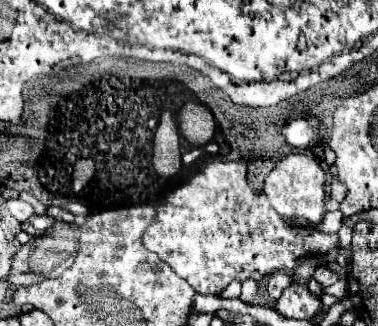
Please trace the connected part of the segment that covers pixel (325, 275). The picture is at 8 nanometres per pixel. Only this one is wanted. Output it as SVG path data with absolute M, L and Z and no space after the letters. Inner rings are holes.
M325 266L317 268L317 270L315 270L315 274L313 274L313 278L315 278L321 286L331 286L331 284L335 284L335 282L337 282L337 274L335 274L335 272L331 272L331 270L329 270L329 268L325 268Z

